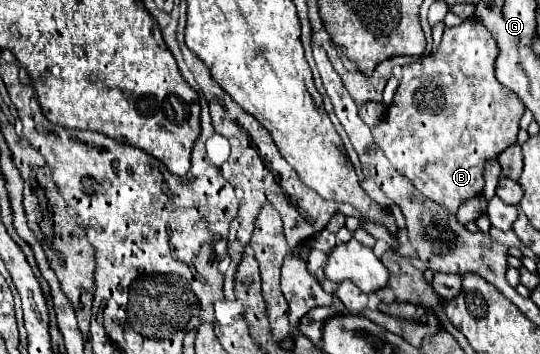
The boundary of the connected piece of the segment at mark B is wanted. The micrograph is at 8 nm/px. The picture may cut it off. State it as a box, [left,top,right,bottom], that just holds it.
[372,19,524,213]

